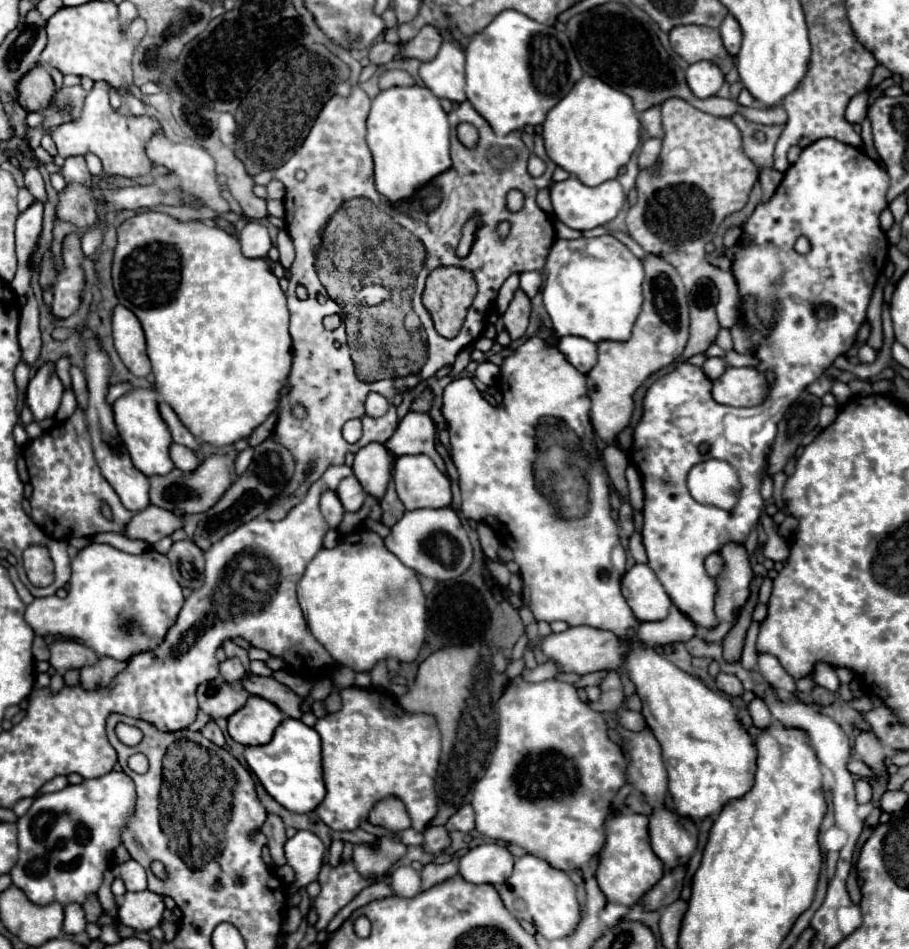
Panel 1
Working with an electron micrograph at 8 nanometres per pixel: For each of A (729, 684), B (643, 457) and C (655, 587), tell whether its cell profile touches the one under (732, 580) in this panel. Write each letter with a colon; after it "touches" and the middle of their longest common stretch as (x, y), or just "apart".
A: apart
B: touches (715, 601)
C: apart

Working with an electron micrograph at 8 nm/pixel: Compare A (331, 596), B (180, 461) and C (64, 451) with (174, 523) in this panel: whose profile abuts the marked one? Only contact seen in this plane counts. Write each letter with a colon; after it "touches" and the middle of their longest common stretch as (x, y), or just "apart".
A: apart
B: apart
C: touches (127, 522)

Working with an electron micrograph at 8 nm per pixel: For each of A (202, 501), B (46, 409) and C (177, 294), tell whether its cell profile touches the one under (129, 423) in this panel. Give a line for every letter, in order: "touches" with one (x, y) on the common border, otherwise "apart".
A: touches (163, 474)
B: apart
C: touches (157, 393)

